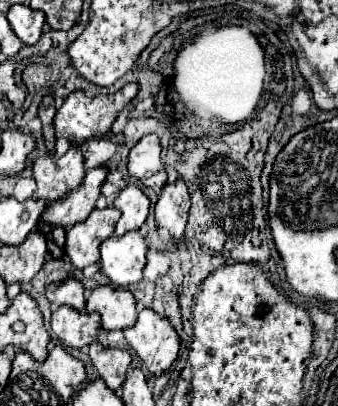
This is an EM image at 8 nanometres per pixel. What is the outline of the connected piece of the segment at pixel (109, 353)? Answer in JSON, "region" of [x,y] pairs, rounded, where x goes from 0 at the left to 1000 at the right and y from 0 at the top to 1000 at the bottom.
{"region":[[[278,842],[266,847],[266,887],[296,931],[331,961],[349,961],[373,931],[391,877],[361,857],[302,857],[290,842]]]}

